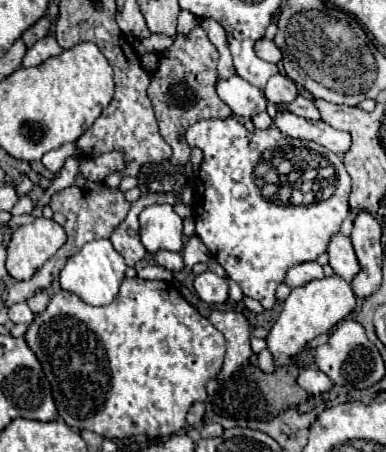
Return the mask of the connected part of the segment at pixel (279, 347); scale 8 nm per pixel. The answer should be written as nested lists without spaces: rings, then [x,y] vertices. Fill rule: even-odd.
[[[330,275],[324,279],[314,279],[302,287],[292,289],[288,299],[282,305],[280,319],[270,329],[270,337],[266,339],[268,349],[272,351],[274,359],[278,355],[298,355],[304,345],[320,333],[328,333],[332,325],[346,319],[356,307],[356,295],[340,275]]]

